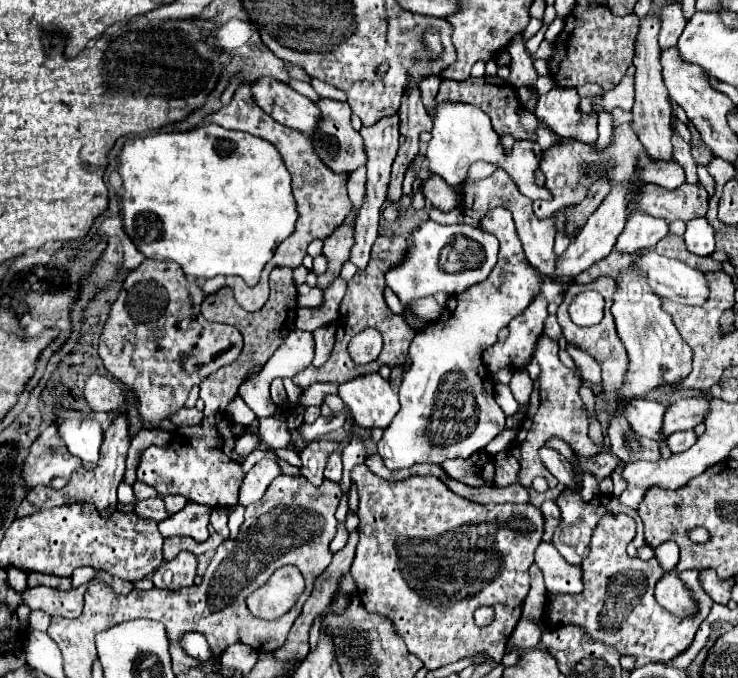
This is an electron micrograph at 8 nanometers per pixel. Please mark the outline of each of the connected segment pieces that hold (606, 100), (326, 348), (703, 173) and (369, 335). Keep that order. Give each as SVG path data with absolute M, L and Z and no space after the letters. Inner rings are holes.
M624 76L616 88L612 88L610 92L604 92L604 96L600 96L600 104L606 110L618 108L618 106L622 110L630 110L634 104L634 78Z
M320 326L316 332L312 332L314 346L316 346L312 366L320 368L330 358L330 352L332 352L332 346L334 346L334 330L336 330L334 326Z
M697 166L697 174L699 182L705 187L709 195L709 199L711 199L715 192L715 181L713 177L704 166Z
M366 328L358 332L348 344L348 351L356 364L364 365L374 362L382 352L383 340L380 332Z

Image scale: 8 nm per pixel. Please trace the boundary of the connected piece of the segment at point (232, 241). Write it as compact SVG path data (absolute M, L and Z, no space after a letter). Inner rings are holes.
M206 124L188 132L128 138L120 154L118 172L124 180L122 212L126 234L146 258L174 260L186 276L240 276L246 284L254 286L260 280L262 268L274 256L280 242L294 232L298 220L292 178L278 150L248 132Z

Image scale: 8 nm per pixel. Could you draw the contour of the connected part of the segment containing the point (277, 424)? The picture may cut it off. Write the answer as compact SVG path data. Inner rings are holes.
M264 418L260 420L260 434L262 440L270 446L270 448L294 448L290 442L290 428L286 424L286 420L280 418Z

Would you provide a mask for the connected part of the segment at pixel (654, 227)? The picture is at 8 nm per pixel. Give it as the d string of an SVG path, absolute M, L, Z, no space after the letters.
M634 212L626 220L626 228L618 236L614 250L630 254L646 246L656 246L666 234L668 234L668 222L652 218L644 212Z

